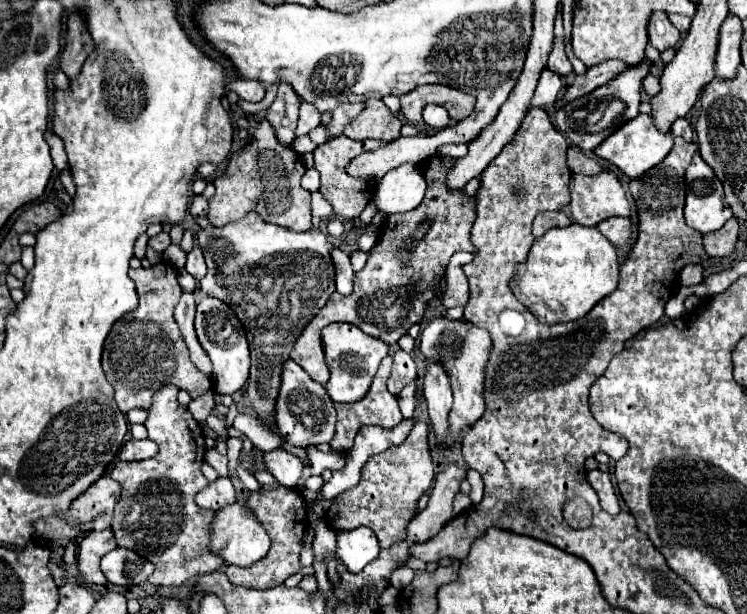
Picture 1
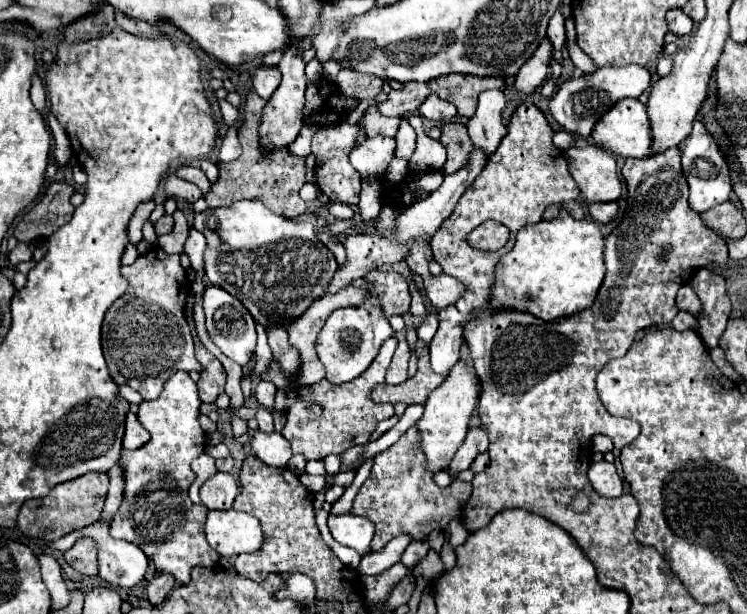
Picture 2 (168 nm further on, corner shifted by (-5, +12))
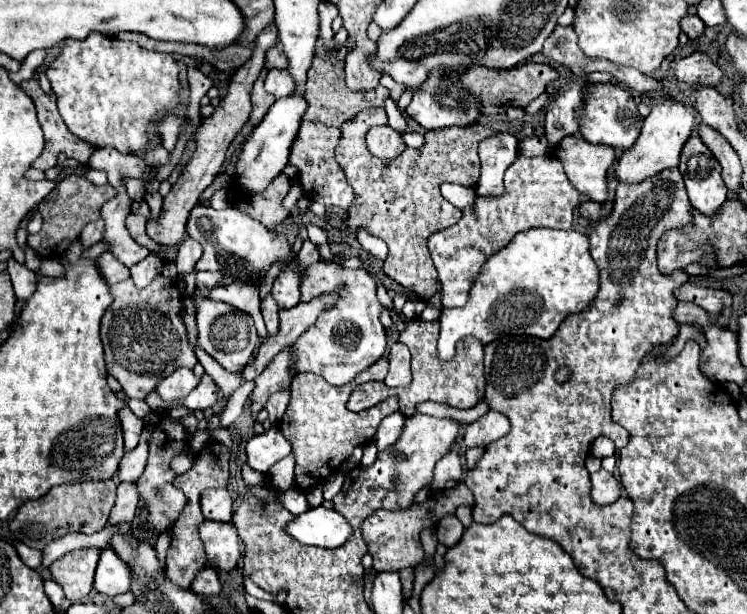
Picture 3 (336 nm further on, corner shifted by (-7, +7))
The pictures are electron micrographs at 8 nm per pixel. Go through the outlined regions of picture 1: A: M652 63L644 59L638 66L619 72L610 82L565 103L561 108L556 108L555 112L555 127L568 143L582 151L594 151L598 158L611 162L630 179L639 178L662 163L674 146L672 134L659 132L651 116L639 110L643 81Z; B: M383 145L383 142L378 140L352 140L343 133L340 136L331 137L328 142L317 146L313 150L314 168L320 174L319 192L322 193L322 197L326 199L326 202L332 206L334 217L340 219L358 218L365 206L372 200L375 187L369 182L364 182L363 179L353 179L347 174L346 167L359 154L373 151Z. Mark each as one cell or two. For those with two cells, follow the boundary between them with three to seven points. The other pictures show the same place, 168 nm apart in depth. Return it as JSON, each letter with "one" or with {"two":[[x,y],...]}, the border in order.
{"A":{"two":[[639,113],[624,122],[592,150]]},"B":"one"}

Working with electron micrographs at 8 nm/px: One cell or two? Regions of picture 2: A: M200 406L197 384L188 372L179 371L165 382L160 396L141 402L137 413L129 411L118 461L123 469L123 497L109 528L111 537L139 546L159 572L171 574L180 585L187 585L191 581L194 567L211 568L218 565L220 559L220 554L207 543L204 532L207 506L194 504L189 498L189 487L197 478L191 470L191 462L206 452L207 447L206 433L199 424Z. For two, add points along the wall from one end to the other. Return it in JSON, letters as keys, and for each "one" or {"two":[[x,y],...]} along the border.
{"A":{"two":[[136,413],[138,421],[149,432],[150,437],[145,443],[134,449],[122,449]]}}

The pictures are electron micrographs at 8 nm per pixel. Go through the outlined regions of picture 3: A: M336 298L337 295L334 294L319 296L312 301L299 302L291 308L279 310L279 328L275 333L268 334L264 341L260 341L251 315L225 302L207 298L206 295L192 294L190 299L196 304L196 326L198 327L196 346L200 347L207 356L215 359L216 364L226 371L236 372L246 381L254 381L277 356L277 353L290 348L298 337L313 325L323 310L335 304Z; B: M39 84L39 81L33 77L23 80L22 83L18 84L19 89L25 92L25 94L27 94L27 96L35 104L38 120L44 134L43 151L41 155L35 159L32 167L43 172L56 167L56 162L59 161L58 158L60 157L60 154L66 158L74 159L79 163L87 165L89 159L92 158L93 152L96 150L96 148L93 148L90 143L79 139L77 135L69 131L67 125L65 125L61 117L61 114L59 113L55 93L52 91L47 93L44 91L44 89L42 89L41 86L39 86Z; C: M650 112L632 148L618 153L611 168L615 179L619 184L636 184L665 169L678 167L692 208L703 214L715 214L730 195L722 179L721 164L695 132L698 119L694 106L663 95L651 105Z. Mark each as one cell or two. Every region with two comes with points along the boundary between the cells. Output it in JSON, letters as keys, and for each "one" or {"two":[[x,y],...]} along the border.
{"A":{"two":[[260,341],[251,360],[240,373]]},"B":"one","C":{"two":[[695,132],[684,143],[678,158],[678,166]]}}

